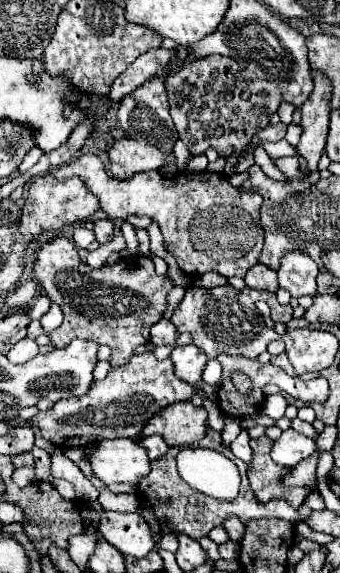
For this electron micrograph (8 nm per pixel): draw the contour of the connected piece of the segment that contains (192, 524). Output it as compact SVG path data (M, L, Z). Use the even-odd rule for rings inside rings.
M210 429L208 435L206 435L206 439L204 439L204 447L222 449L222 453L226 453L226 457L232 459L232 461L238 465L240 477L242 477L240 493L238 493L238 497L232 499L232 501L222 501L222 499L214 499L214 497L208 497L208 495L198 493L198 491L192 489L188 483L184 483L182 477L178 475L176 455L178 455L180 447L170 447L170 451L168 451L164 457L160 457L160 459L156 459L156 461L152 463L152 471L148 473L148 477L138 483L138 495L140 495L144 501L154 503L154 513L162 513L162 517L170 517L174 529L178 529L180 533L186 533L186 535L192 537L192 539L202 539L202 537L206 537L206 535L210 533L212 527L220 525L222 519L228 517L228 515L238 515L242 521L246 521L246 519L250 519L250 517L264 517L264 515L268 515L268 517L292 519L292 521L298 521L298 519L300 519L300 513L298 513L296 509L292 509L292 507L290 507L286 501L282 501L282 499L272 499L272 503L260 503L260 501L256 501L256 497L252 495L252 489L250 489L250 485L248 485L248 477L246 477L248 465L246 465L244 461L240 461L238 457L234 457L234 453L230 451L230 447L224 445L220 433L216 433L216 431ZM158 499L170 499L170 503L160 505L160 503L156 503Z

